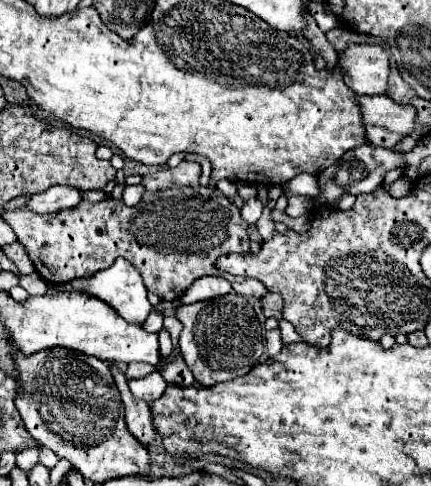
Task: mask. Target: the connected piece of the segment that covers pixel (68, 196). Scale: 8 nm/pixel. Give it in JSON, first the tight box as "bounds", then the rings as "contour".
{"bounds":[24,187,80,213],"contour":[[[50,187],[44,193],[36,193],[28,199],[24,209],[34,211],[34,213],[54,213],[60,209],[70,209],[80,203],[80,191],[74,187]]]}

